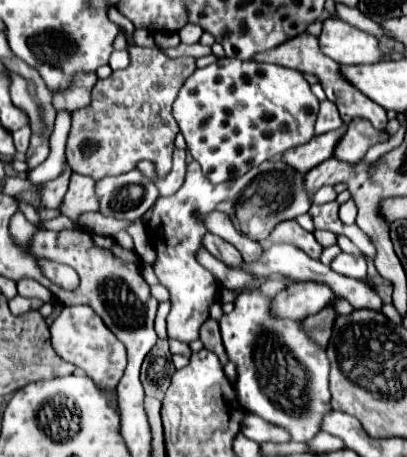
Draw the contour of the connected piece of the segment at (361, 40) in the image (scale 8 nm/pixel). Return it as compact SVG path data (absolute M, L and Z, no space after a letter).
M323 19L323 29L319 39L319 49L339 65L359 65L377 63L385 53L381 53L379 43L373 35L337 19Z

